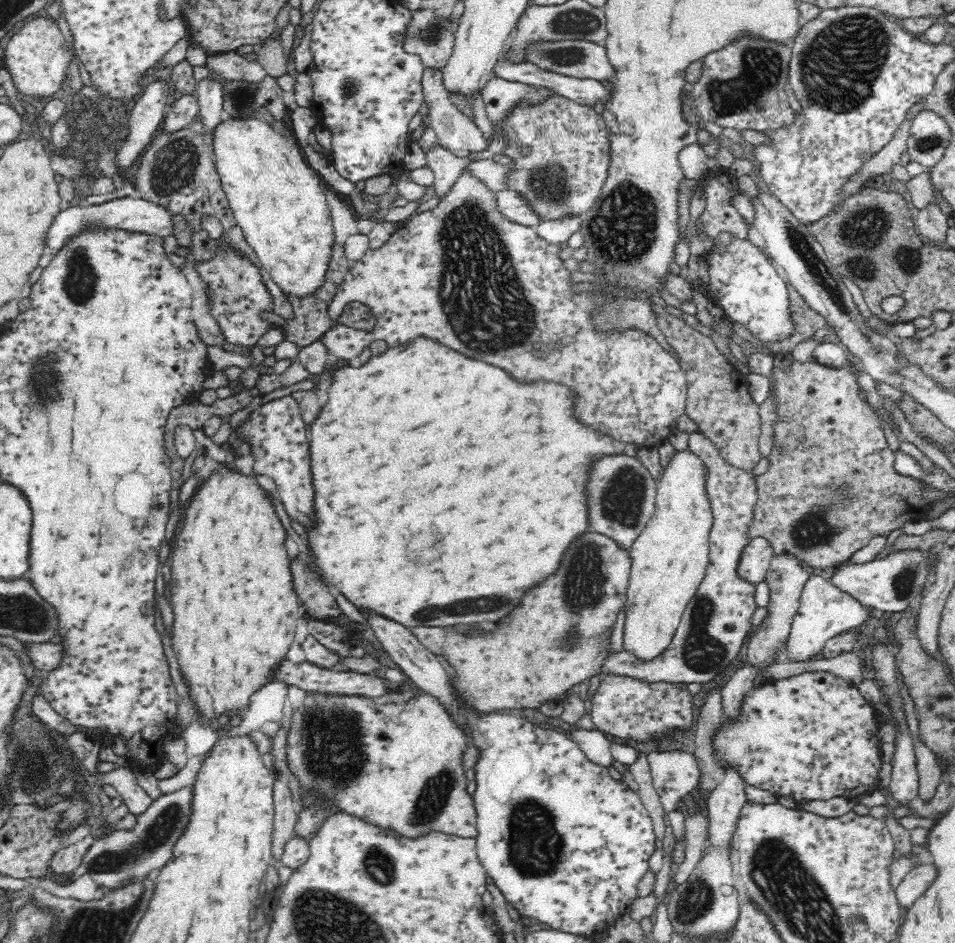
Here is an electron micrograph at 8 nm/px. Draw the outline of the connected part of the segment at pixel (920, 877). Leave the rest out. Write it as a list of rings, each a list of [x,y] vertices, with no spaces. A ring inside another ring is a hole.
[[[922,864],[904,877],[904,880],[895,886],[895,897],[898,905],[910,909],[912,904],[928,890],[934,882],[936,869],[931,864]]]

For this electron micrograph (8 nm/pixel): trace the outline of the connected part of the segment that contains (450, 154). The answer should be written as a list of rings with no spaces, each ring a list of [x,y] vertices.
[[[436,142],[426,152],[427,167],[434,171],[434,192],[442,196],[456,182],[460,173],[473,162],[470,157],[458,157],[453,151]]]

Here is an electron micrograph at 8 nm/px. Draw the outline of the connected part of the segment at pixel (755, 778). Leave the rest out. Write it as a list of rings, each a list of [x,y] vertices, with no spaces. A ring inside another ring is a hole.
[[[806,672],[806,674],[798,674],[798,676],[792,676],[792,678],[784,678],[784,680],[772,680],[772,682],[768,682],[762,686],[758,690],[753,689],[749,694],[748,698],[744,700],[742,714],[740,714],[740,718],[736,720],[736,722],[732,722],[732,725],[729,725],[727,728],[724,728],[724,724],[722,724],[722,728],[718,730],[718,734],[716,734],[716,738],[714,738],[714,745],[716,745],[716,756],[718,756],[718,760],[720,760],[720,764],[726,766],[728,763],[729,766],[734,766],[738,773],[746,780],[748,785],[752,785],[756,788],[768,790],[770,793],[778,793],[782,796],[789,796],[794,798],[794,801],[798,803],[809,802],[813,800],[829,800],[833,797],[844,797],[847,800],[855,800],[860,797],[864,797],[866,794],[870,793],[878,786],[878,774],[880,768],[882,766],[881,758],[879,755],[879,746],[881,744],[880,738],[877,737],[877,732],[879,731],[880,723],[878,719],[878,714],[873,705],[870,705],[868,702],[862,698],[862,695],[858,692],[856,686],[849,682],[844,682],[842,678],[838,678],[835,674],[831,672]]]

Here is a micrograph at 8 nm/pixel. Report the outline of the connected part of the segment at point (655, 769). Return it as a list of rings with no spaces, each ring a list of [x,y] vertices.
[[[652,751],[647,754],[647,761],[650,768],[654,789],[660,797],[664,815],[676,810],[676,804],[680,800],[688,800],[697,790],[700,769],[694,755],[686,751]]]

